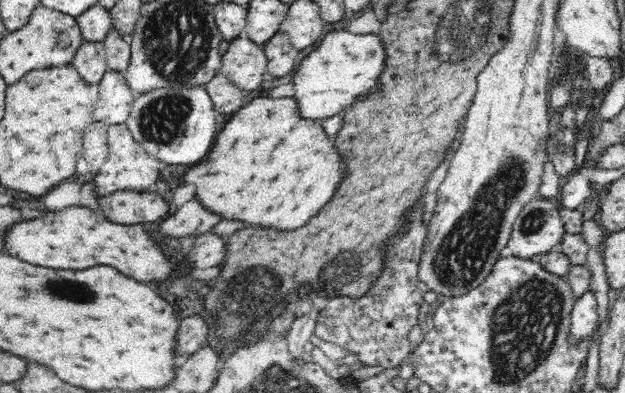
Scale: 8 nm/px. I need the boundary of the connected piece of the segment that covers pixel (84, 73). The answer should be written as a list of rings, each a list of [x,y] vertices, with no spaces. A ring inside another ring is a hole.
[[[84,41],[75,52],[71,65],[89,84],[99,84],[109,70],[105,63],[103,46],[95,42]]]

